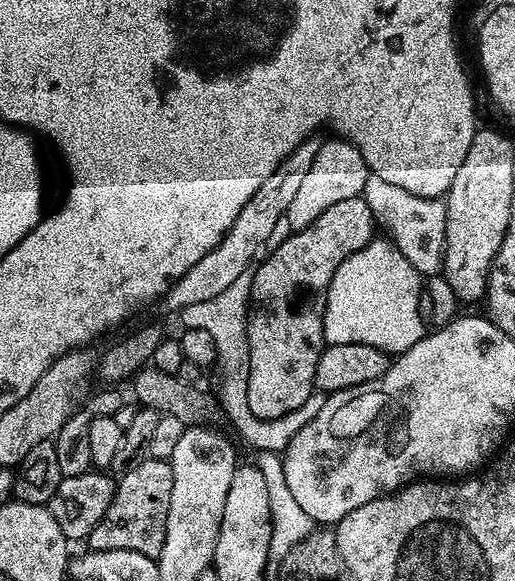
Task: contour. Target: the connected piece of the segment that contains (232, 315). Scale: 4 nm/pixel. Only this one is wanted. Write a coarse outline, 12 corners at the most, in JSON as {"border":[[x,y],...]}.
{"border":[[250,265],[222,293],[181,309],[228,370],[219,398],[254,451],[282,453],[326,404],[314,391],[282,418],[251,414]]}

